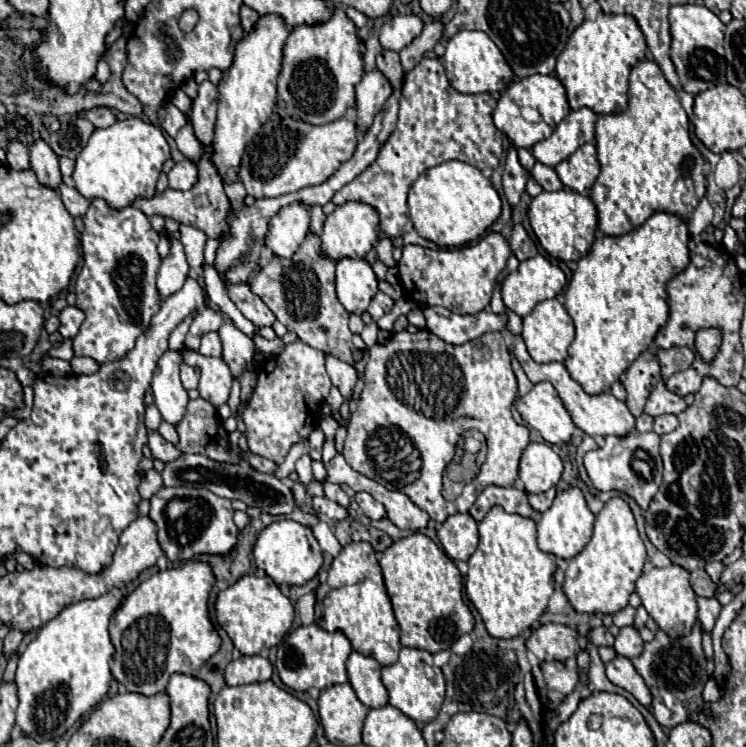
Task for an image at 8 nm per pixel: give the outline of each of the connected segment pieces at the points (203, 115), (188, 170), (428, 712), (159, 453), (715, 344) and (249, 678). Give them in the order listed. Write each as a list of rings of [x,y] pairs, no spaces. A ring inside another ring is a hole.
[[[203,81],[199,85],[197,97],[193,99],[191,109],[191,125],[195,131],[195,137],[203,145],[211,145],[213,141],[213,125],[215,125],[215,113],[217,113],[217,87],[209,81]]]
[[[183,159],[173,165],[169,173],[169,187],[177,191],[189,191],[197,183],[197,167],[189,159]]]
[[[403,647],[399,653],[399,661],[395,665],[383,667],[381,681],[389,693],[389,703],[397,707],[401,713],[405,713],[409,719],[413,719],[419,727],[431,723],[437,717],[439,707],[445,697],[445,679],[443,679],[441,669],[435,671],[431,653]]]
[[[149,433],[149,447],[151,447],[153,459],[159,459],[163,463],[171,463],[183,455],[175,445],[165,441],[159,433]]]
[[[707,327],[707,329],[701,329],[697,331],[695,335],[695,347],[697,347],[697,353],[703,357],[703,361],[711,361],[713,355],[717,353],[719,345],[721,345],[721,329],[717,327]]]
[[[261,655],[253,657],[241,657],[237,661],[231,661],[225,669],[225,683],[227,685],[251,685],[251,683],[263,683],[269,681],[273,673],[273,667],[269,659]]]

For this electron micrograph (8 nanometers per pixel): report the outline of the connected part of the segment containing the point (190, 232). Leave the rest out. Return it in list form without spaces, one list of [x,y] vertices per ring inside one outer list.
[[[181,225],[181,243],[185,247],[185,255],[191,267],[191,275],[201,275],[201,267],[203,267],[203,249],[205,249],[205,233],[195,229],[195,227],[183,227]]]

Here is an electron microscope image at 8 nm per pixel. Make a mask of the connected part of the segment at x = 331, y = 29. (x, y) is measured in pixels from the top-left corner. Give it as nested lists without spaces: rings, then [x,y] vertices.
[[[337,9],[329,23],[295,27],[283,47],[283,69],[277,83],[277,113],[283,119],[291,117],[313,125],[337,121],[355,105],[355,85],[361,81],[363,73],[357,27],[347,19],[343,9]]]

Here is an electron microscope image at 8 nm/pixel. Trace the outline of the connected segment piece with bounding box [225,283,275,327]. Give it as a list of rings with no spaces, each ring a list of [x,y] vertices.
[[[227,283],[225,289],[227,289],[229,299],[237,305],[237,309],[239,309],[249,321],[253,321],[257,327],[273,325],[273,323],[275,323],[275,315],[273,315],[271,309],[251,291],[249,283]]]

